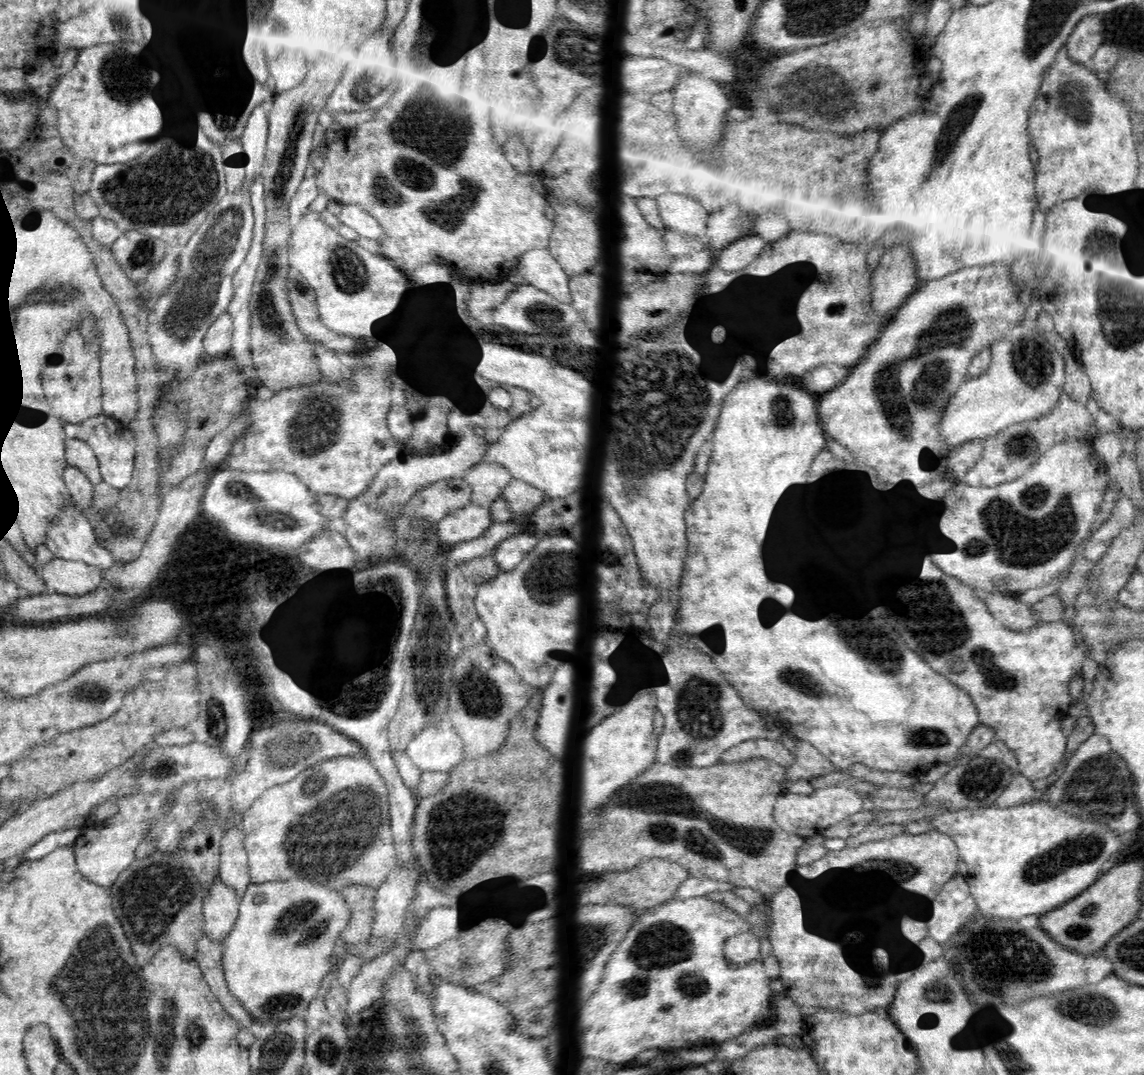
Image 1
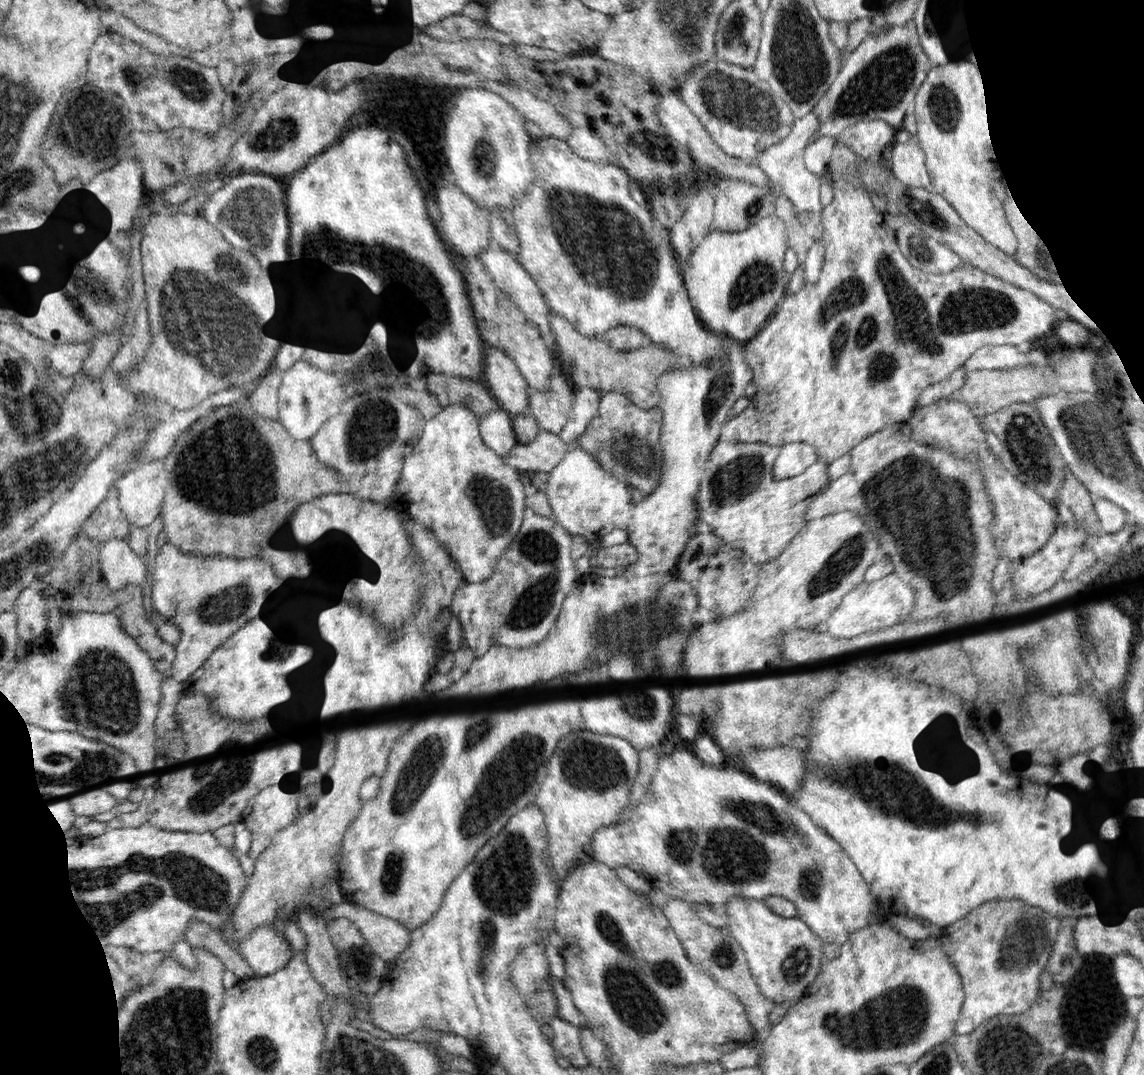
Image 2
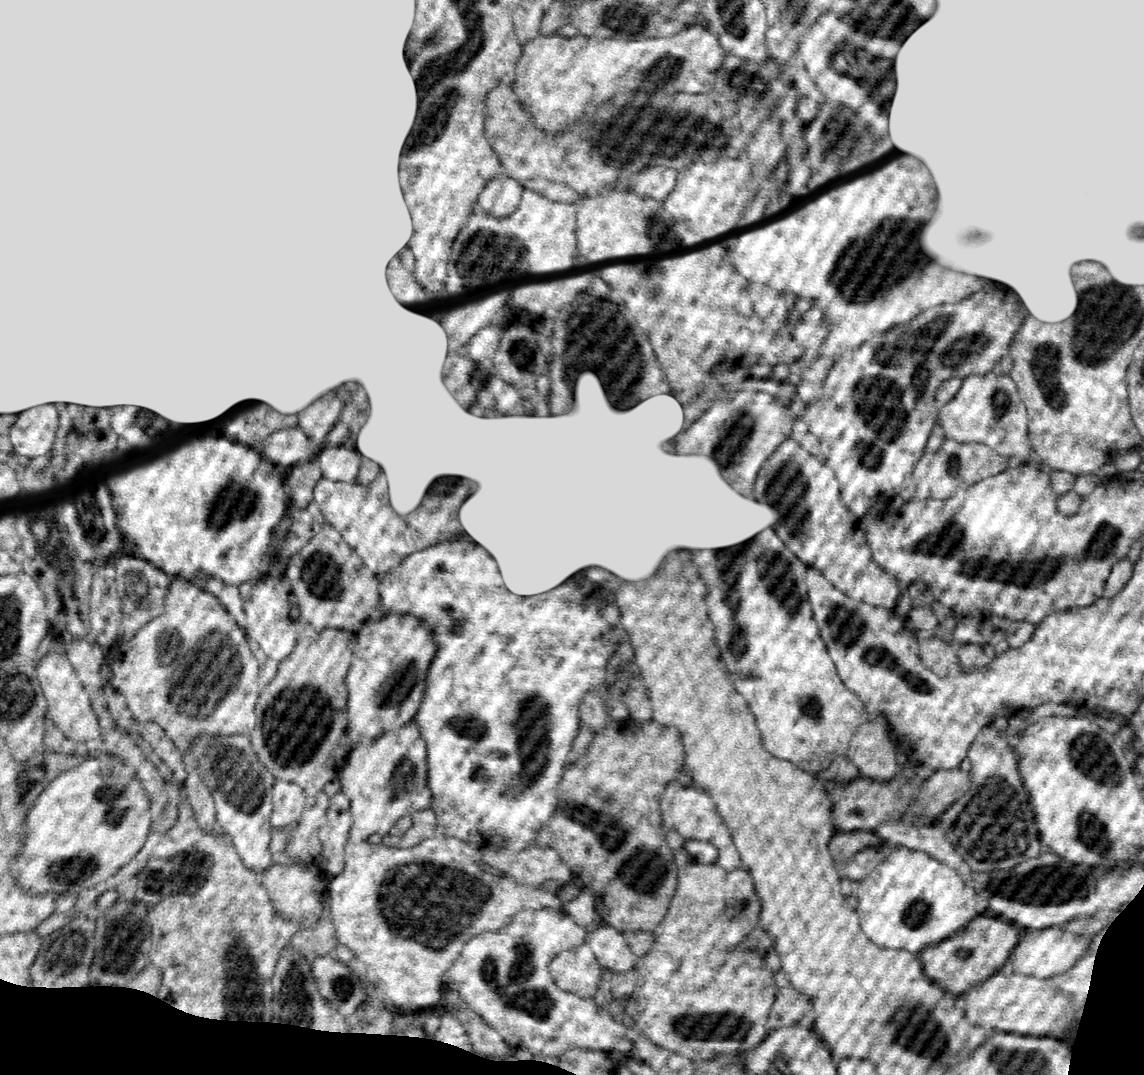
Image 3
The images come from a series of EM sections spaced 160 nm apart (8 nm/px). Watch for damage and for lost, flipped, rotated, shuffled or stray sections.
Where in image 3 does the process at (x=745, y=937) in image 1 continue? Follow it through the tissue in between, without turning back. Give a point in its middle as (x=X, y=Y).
(x=577, y=972)

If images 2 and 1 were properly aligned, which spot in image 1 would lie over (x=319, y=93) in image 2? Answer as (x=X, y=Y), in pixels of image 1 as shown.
(x=194, y=649)

